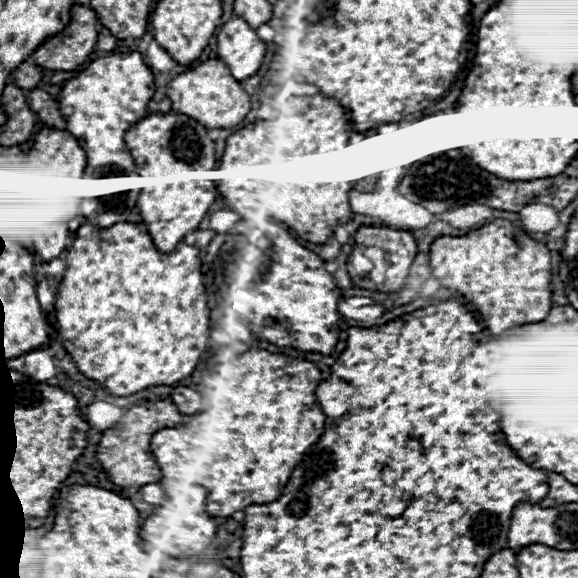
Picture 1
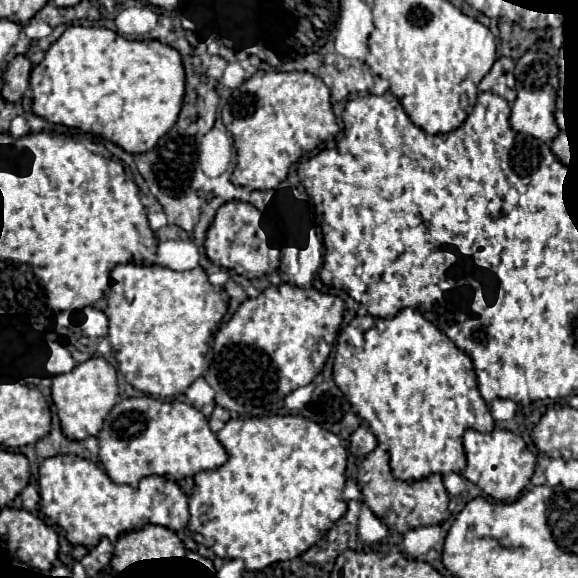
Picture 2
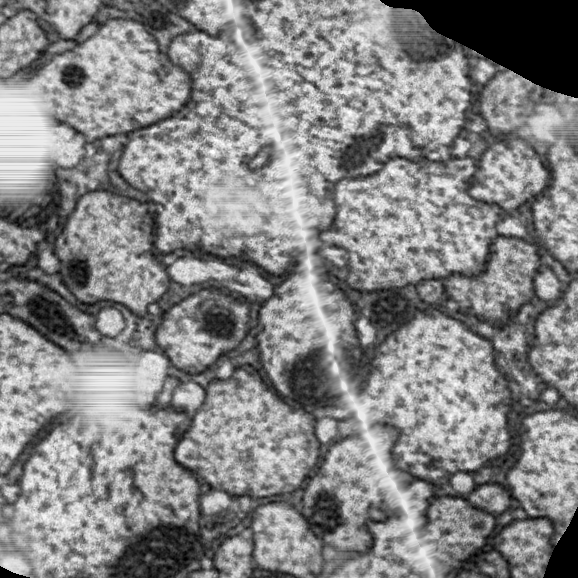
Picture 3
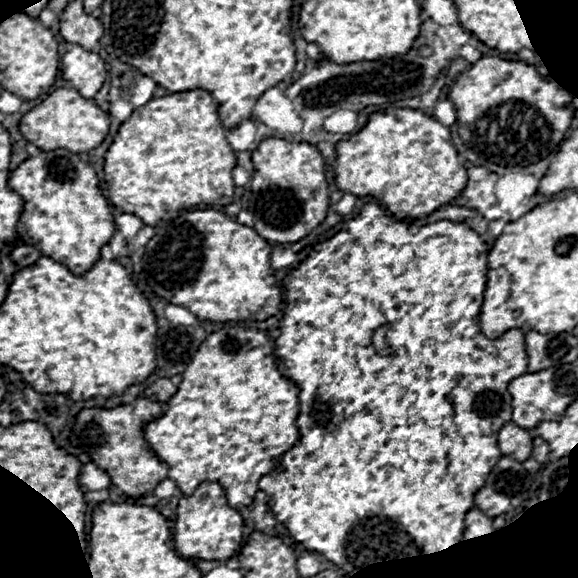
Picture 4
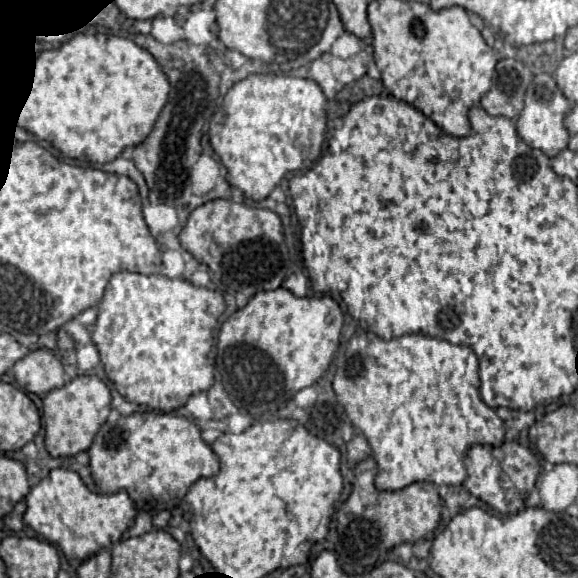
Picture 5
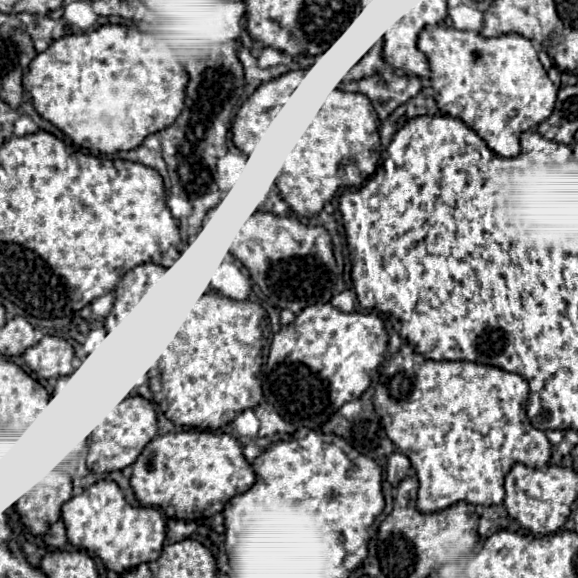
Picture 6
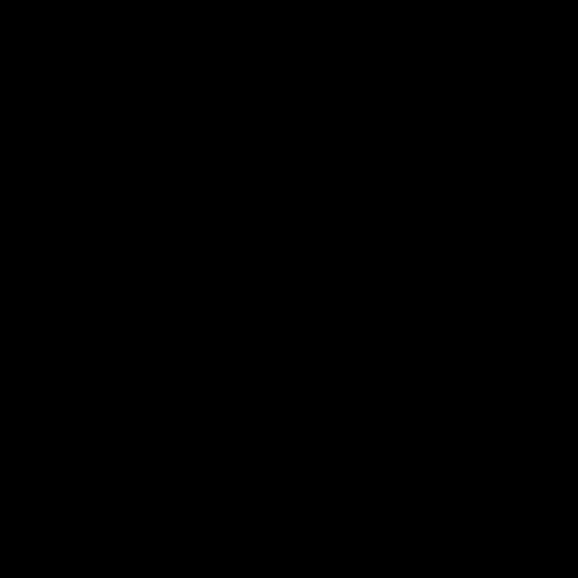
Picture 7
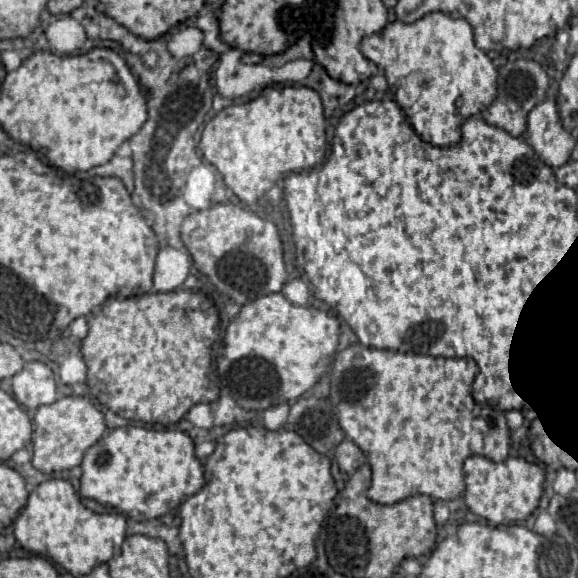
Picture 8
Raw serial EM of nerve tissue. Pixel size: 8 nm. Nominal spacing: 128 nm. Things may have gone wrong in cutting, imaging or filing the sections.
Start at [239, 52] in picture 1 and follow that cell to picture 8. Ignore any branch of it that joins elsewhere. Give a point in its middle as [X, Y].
[36, 385]

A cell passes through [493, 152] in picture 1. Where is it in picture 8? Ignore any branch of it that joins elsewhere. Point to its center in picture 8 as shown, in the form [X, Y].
[77, 110]

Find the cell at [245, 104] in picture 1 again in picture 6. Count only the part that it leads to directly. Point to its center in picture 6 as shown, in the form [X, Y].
[119, 433]

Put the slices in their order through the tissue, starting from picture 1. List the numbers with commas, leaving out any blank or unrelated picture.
1, 2, 3, 4, 5, 6, 8

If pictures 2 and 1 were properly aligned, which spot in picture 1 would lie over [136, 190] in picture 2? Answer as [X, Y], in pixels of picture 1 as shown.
[418, 109]

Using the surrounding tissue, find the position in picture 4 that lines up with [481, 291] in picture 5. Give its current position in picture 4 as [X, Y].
[357, 424]

